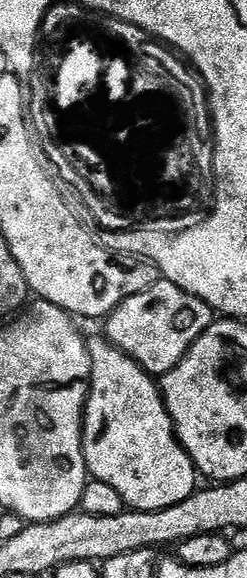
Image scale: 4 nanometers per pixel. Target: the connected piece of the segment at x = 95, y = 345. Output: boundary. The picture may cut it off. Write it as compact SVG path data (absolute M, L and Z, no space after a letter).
M90 337L89 399L81 443L86 471L111 484L131 510L162 510L187 500L199 489L199 475L173 430L173 421L154 375L104 337Z

